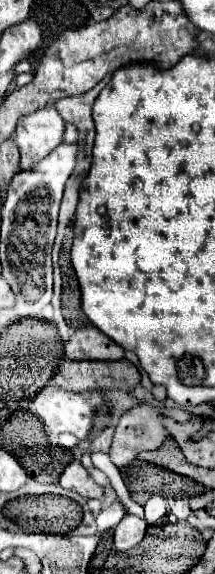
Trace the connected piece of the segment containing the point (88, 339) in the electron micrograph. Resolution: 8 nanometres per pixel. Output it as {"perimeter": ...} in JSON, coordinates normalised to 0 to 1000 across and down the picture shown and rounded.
{"perimeter":[[[442,568],[367,571],[302,599],[321,627],[563,627],[581,610]]]}

